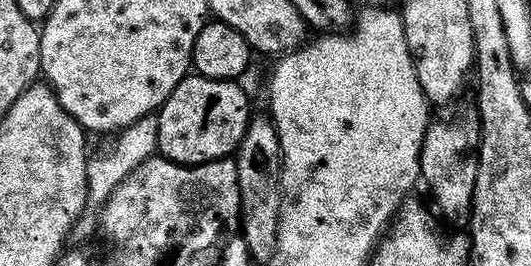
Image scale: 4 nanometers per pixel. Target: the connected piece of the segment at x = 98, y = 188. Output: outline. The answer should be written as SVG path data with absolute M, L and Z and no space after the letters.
M152 115L137 119L137 123L129 123L129 127L120 129L111 149L104 153L88 156L87 158L87 195L85 206L87 209L78 210L79 219L75 226L71 228L70 240L75 243L87 243L94 233L100 228L103 219L103 209L107 205L107 200L113 195L115 188L134 171L145 159L156 156L159 144L157 143L157 123L158 116Z

